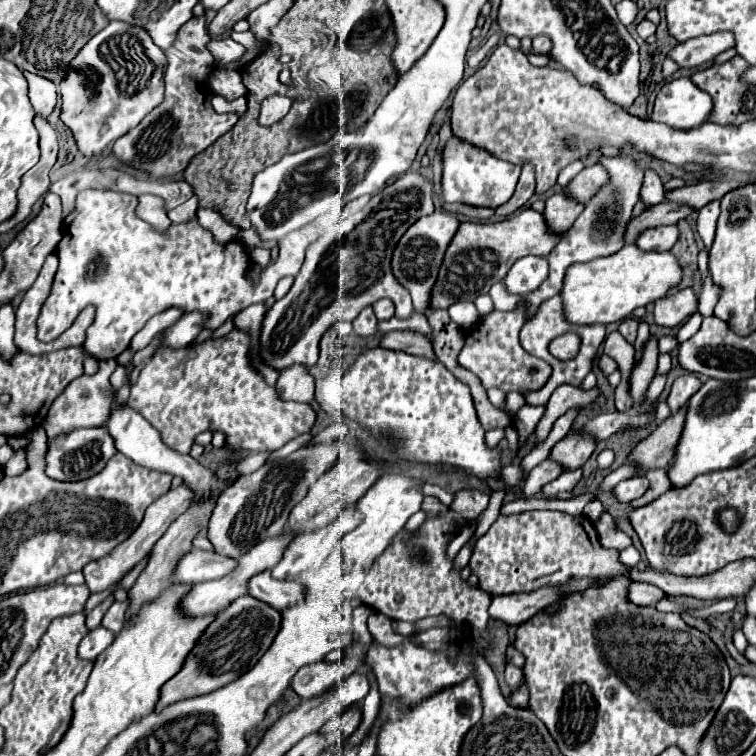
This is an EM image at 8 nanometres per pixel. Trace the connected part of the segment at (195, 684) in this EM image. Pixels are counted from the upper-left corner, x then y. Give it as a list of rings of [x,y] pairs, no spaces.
[[[252,596],[238,598],[234,604],[230,604],[228,608],[224,608],[222,612],[216,614],[214,622],[202,632],[196,646],[186,656],[182,670],[178,670],[178,674],[174,674],[162,686],[160,700],[156,704],[156,712],[160,712],[162,708],[166,708],[174,702],[210,694],[210,692],[230,684],[232,680],[236,680],[242,672],[250,670],[250,666],[254,666],[258,662],[258,658],[270,648],[278,630],[280,630],[280,612],[278,610],[274,610],[270,604],[260,602]]]

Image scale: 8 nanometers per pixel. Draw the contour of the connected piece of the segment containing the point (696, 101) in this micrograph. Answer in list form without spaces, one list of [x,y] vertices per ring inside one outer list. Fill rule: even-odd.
[[[690,78],[666,82],[656,96],[652,120],[676,130],[692,130],[708,122],[714,110],[708,92],[694,86]]]

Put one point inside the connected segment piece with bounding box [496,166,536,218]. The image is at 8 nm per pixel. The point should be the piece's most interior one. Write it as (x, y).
(525, 190)

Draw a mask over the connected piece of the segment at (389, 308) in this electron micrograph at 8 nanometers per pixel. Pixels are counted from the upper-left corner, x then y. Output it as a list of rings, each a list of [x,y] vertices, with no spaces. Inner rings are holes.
[[[378,300],[374,304],[374,312],[376,312],[378,320],[388,320],[394,316],[394,304],[390,300]]]

